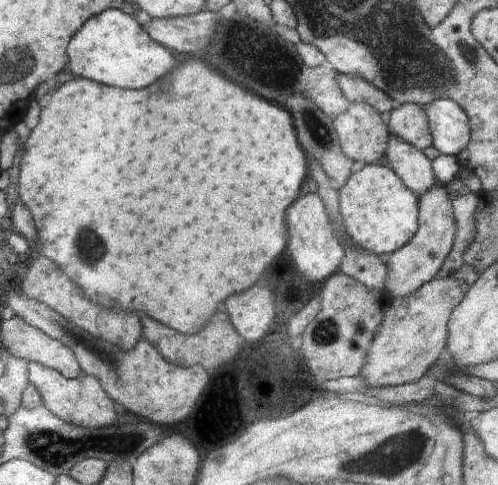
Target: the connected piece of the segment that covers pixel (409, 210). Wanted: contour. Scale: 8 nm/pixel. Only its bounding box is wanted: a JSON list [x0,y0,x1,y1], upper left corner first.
[338,164,418,254]

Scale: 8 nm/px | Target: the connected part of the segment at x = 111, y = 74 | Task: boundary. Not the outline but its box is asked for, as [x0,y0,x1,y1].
[68,9,174,88]

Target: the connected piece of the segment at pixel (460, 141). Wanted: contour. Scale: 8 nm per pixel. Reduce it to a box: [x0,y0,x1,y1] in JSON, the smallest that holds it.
[424,98,472,156]

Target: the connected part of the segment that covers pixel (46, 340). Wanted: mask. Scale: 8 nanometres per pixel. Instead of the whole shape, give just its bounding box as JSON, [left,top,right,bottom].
[2,314,82,379]

